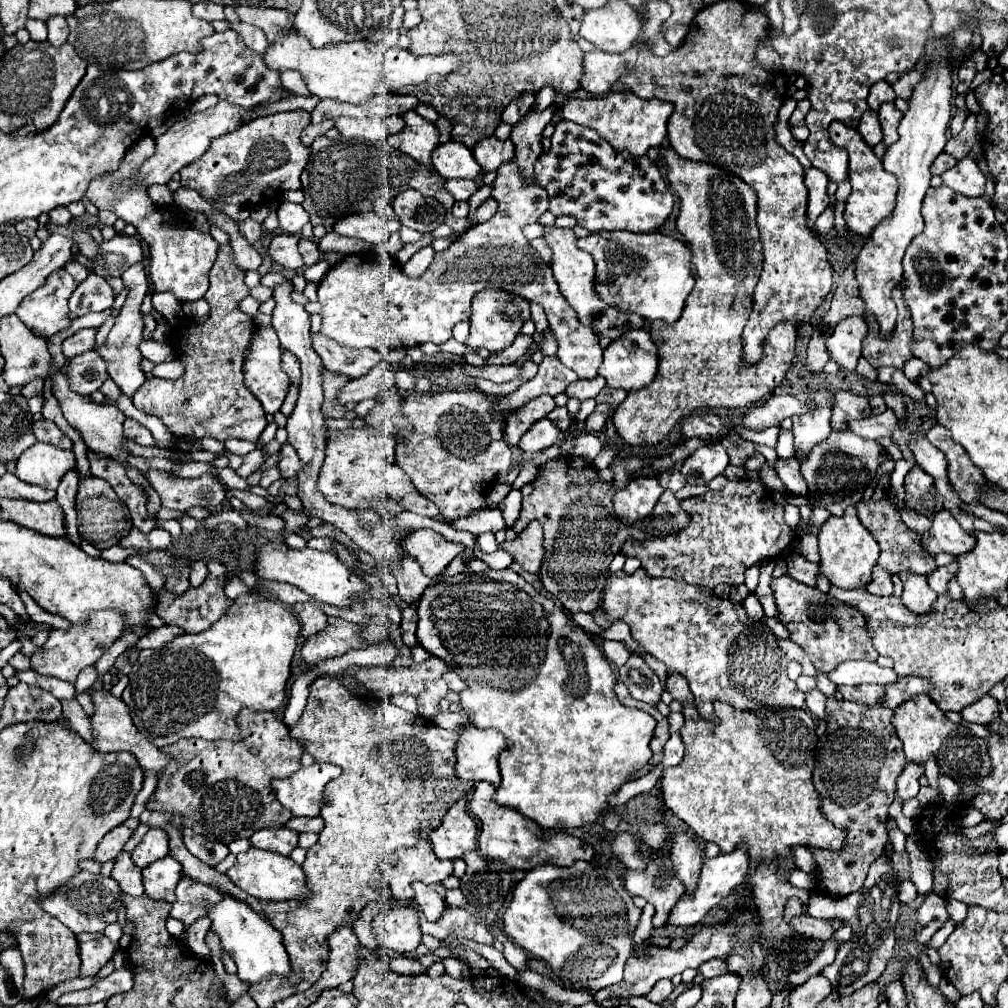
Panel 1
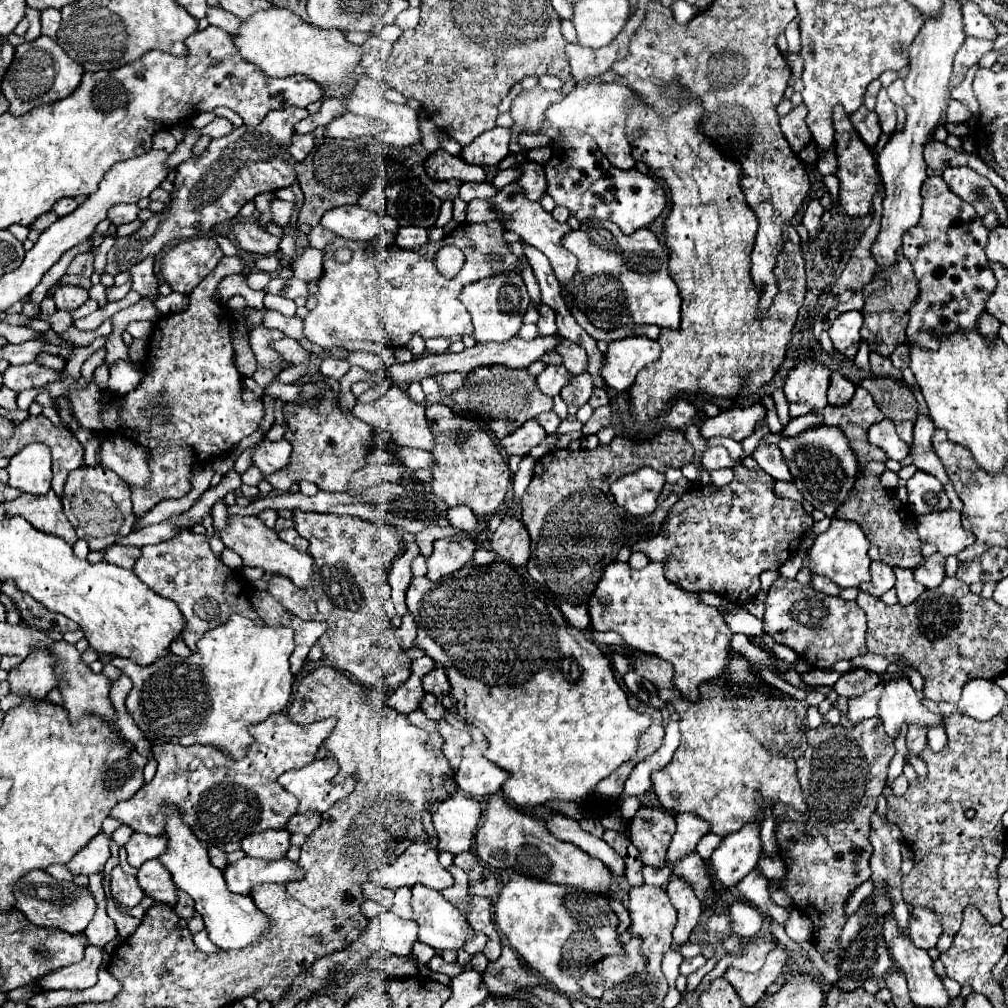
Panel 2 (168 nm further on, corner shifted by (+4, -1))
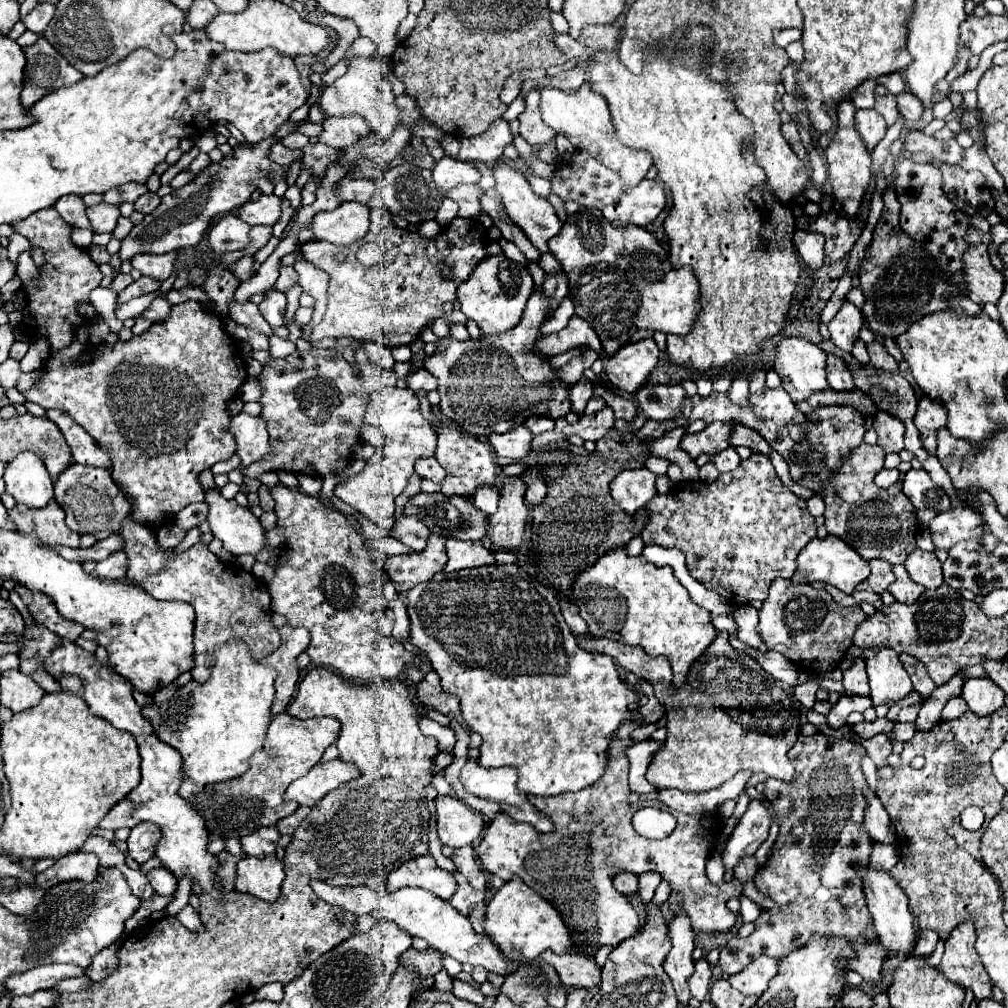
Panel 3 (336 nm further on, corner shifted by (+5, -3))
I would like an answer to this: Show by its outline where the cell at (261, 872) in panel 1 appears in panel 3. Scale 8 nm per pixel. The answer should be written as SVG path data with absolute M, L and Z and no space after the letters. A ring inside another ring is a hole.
M275 855L267 859L243 857L237 863L235 889L239 893L249 893L267 903L273 903L281 895L283 879L285 879L283 863Z

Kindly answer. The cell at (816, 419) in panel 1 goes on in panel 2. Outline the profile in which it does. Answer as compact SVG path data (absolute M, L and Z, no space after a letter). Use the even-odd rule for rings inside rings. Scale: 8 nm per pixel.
M810 357L792 367L784 379L784 395L790 405L790 417L800 417L814 409L826 407L828 379L830 369Z

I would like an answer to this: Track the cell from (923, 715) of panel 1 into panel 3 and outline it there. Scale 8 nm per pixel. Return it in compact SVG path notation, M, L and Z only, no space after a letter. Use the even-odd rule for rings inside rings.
M889 649L863 651L867 661L867 675L871 685L873 705L893 707L909 693L913 693L913 683L899 663L899 655Z

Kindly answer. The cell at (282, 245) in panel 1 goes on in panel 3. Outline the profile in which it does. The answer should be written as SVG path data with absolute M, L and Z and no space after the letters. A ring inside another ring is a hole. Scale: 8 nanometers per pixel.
M231 213L225 215L211 227L209 245L215 253L243 251L251 245L249 225Z

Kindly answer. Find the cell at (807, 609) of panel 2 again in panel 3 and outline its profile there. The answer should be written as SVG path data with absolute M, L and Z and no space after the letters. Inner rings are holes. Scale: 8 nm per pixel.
M777 579L769 587L769 597L759 609L759 627L765 645L791 659L805 673L825 673L839 667L853 645L855 629L867 619L859 605L841 607L825 589L795 585L789 579Z

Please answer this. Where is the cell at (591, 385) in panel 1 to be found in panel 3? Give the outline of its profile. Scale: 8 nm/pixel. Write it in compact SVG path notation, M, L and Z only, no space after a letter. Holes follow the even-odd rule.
M585 377L581 381L577 381L575 385L569 387L569 401L571 401L571 413L583 415L585 405L589 401L589 397L593 395L593 383L587 381Z

